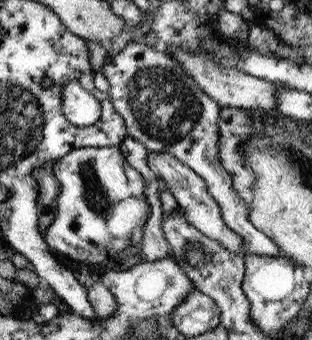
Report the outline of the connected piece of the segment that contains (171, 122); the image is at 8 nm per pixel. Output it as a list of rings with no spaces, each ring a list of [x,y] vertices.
[[[132,38],[113,56],[108,55],[102,73],[110,83],[108,98],[113,110],[124,120],[127,134],[152,152],[168,152],[184,162],[204,179],[210,196],[220,205],[224,223],[244,239],[246,254],[270,255],[278,258],[284,252],[249,219],[246,202],[232,188],[232,176],[220,166],[220,132],[218,120],[221,106],[208,96],[186,69],[164,48],[143,39]]]

